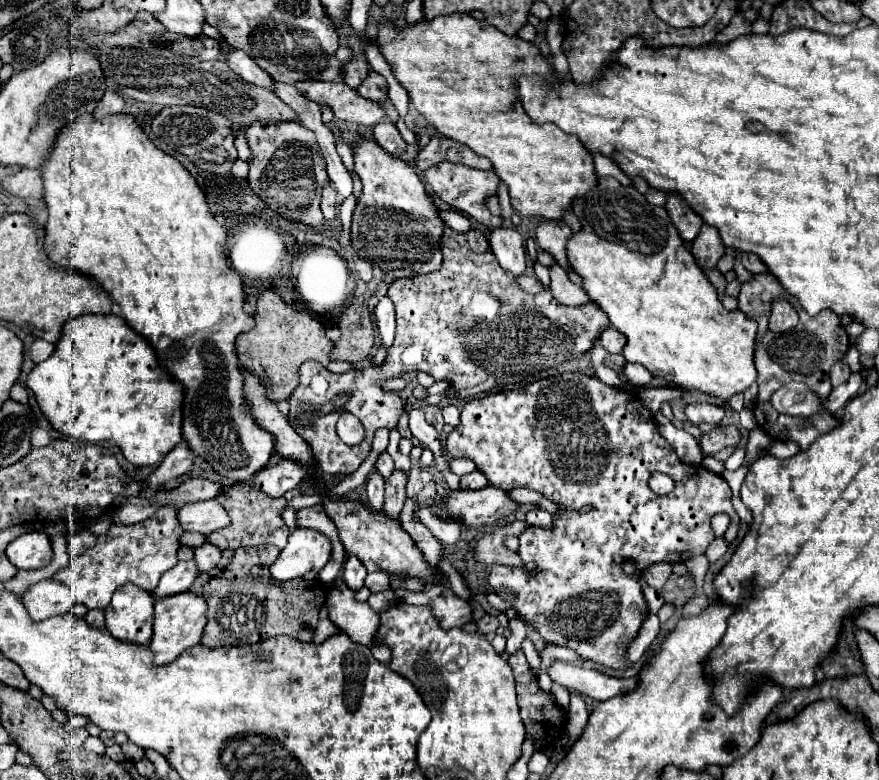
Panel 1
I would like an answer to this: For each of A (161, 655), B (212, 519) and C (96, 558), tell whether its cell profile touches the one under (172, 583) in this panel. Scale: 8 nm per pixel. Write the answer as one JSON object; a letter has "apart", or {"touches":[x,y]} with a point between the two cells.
{"A":{"touches":[173,594]},"B":"apart","C":{"touches":[163,574]}}

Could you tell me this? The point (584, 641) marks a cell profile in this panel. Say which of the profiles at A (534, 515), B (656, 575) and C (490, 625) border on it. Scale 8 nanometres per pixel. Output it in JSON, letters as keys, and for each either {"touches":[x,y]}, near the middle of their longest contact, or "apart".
{"A":{"touches":[545,528]},"B":{"touches":[657,563]},"C":"apart"}

